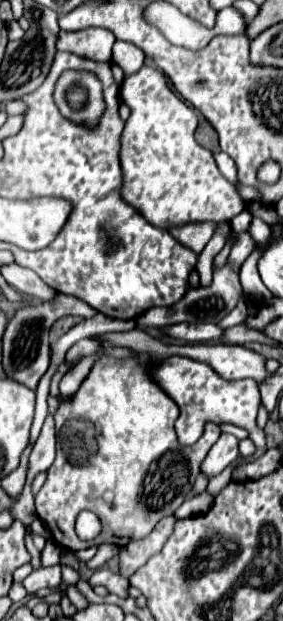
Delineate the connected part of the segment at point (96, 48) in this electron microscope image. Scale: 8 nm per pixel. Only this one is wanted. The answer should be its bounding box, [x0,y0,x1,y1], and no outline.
[56,29,114,61]

